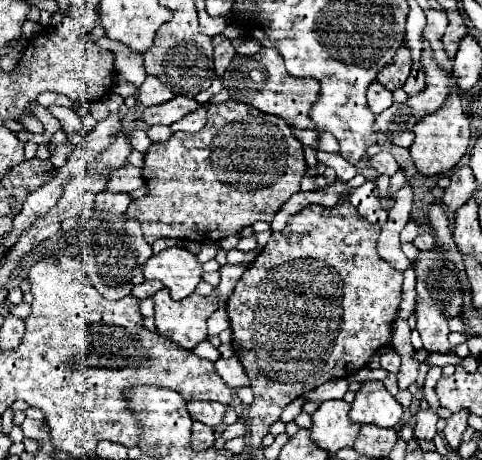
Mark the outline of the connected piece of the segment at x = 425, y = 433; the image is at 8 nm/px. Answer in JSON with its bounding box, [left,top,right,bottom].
[415,409,437,441]

